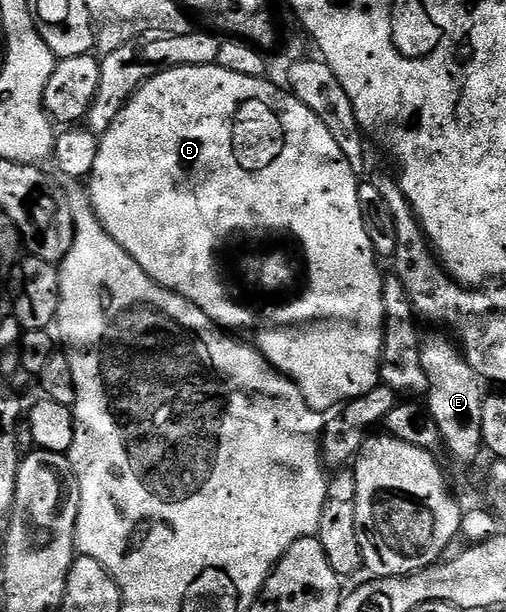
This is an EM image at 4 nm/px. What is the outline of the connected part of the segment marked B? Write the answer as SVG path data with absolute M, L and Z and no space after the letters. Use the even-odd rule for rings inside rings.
M183 66L182 68L170 68L158 76L154 76L133 98L124 105L122 112L116 114L114 124L105 134L99 135L100 147L98 157L94 159L94 168L87 183L90 205L95 211L106 232L114 236L118 244L133 260L162 288L182 296L193 302L210 320L217 326L224 322L252 322L257 318L260 322L320 322L320 326L312 326L312 334L304 334L304 338L280 338L288 350L280 350L280 354L272 354L268 350L265 360L274 367L279 374L285 374L287 378L300 389L306 404L310 404L312 410L321 412L331 411L333 408L343 407L356 398L366 396L375 386L381 385L380 380L380 353L384 347L384 305L382 304L382 292L384 291L385 275L380 274L376 250L368 235L368 229L364 223L362 204L358 200L360 182L350 168L350 160L342 156L342 148L338 148L334 136L330 136L330 128L302 104L283 85L275 86L268 82L267 77L255 78L254 76L238 76L238 72L226 72L221 66ZM251 230L281 230L281 232L294 232L301 244L305 245L308 258L312 262L312 290L306 290L304 294L293 297L285 306L280 306L271 312L257 313L240 302L235 302L228 295L220 274L216 271L216 249L227 240L231 234L248 234Z

